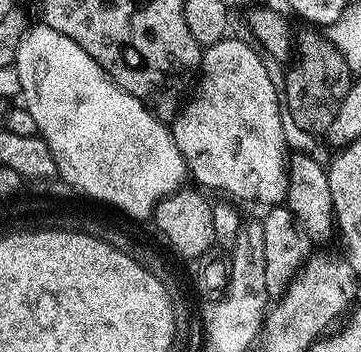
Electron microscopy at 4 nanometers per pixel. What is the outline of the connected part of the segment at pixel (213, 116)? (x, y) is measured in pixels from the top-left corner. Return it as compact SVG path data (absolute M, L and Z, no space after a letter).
M235 36L205 47L201 55L200 75L193 89L195 92L181 107L170 129L178 150L182 152L185 169L199 187L224 192L226 194L223 195L233 199L273 206L283 203L287 197L288 151L280 92L263 61L263 55L247 39L244 41Z

